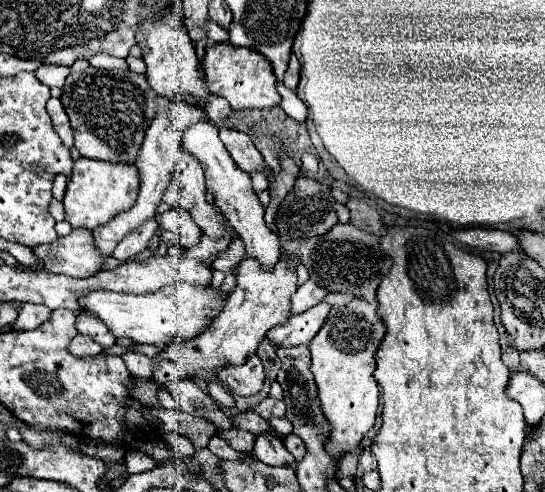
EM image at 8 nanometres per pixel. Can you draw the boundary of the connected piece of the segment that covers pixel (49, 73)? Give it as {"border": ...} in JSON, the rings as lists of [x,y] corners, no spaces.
{"border":[[[47,64],[45,68],[39,68],[39,72],[35,72],[35,76],[39,76],[39,80],[47,86],[57,86],[63,88],[65,78],[71,74],[69,66],[59,66],[59,64]]]}

